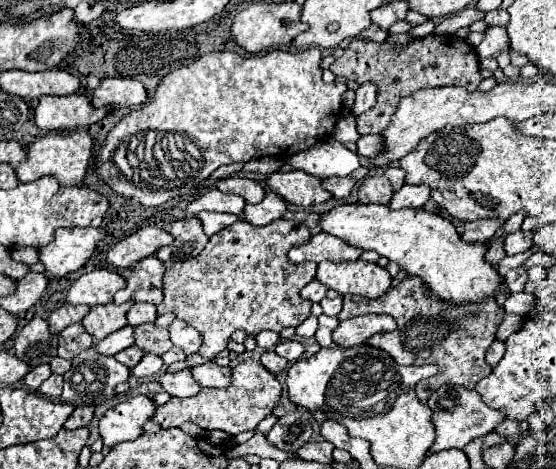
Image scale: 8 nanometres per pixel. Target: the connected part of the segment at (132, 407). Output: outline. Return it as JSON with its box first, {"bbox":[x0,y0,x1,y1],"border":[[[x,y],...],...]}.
{"bbox":[100,395,156,447],"border":[[[136,395],[116,409],[108,409],[106,415],[100,419],[100,435],[104,445],[114,447],[122,441],[138,439],[144,433],[144,423],[152,419],[156,413],[156,403],[148,395]]]}

